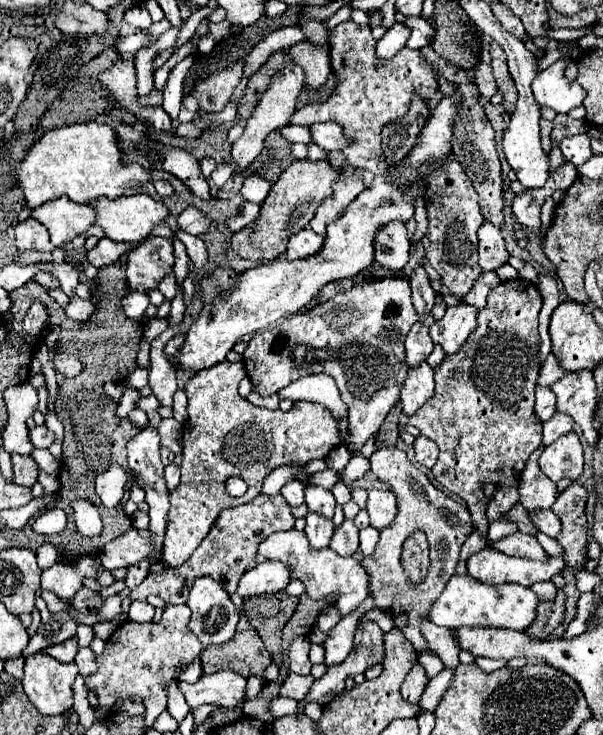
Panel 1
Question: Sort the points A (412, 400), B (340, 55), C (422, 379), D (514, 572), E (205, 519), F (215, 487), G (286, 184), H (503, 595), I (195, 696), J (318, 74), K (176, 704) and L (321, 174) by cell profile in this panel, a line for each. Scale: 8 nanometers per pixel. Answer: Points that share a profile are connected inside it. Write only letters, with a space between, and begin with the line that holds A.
A C
B
D
E F
G L
H
I
J
K

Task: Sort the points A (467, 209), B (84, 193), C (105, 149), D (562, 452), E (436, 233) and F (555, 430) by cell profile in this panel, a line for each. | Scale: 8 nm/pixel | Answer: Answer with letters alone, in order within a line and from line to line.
A E
B C
D
F

